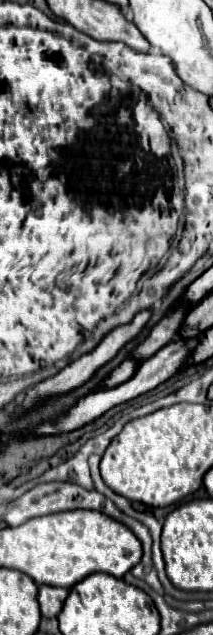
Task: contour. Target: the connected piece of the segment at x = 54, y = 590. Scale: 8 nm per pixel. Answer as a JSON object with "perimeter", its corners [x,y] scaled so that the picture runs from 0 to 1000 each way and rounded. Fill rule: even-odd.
{"perimeter":[[[183,921],[183,953],[192,953],[192,969],[202,972],[268,972],[296,946],[315,943],[324,928],[296,924],[239,924],[239,921]]]}

